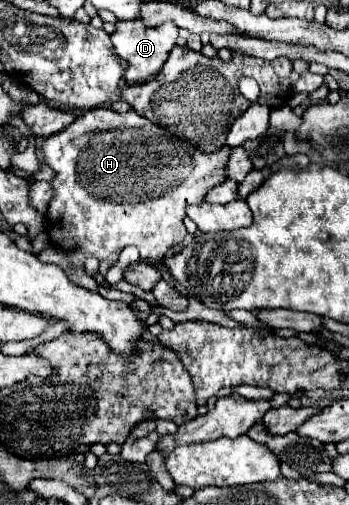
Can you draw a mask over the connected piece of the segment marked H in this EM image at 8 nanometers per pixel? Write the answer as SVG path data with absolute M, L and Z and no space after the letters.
M95 108L95 110L87 110L87 112L79 114L77 120L75 120L69 128L65 128L63 132L59 132L59 134L55 134L55 136L45 138L45 142L43 142L43 146L41 146L41 156L43 156L41 160L43 160L47 166L51 166L53 172L57 174L55 180L51 182L53 190L55 190L55 196L53 196L53 200L51 200L51 204L49 204L49 210L47 210L47 228L49 228L49 232L53 234L55 246L59 246L59 248L63 248L63 250L69 252L73 266L85 264L85 260L87 260L89 256L95 256L95 258L103 260L103 258L107 258L109 254L119 252L119 250L125 248L125 246L137 246L137 250L139 250L139 254L141 254L141 260L147 262L147 264L157 264L157 262L161 262L163 256L167 254L167 250L169 250L173 244L183 242L185 236L187 236L187 230L185 230L185 224L183 224L187 204L199 204L199 202L203 202L205 196L207 196L207 190L211 190L211 186L219 186L219 182L227 180L227 172L225 172L225 170L227 170L229 152L231 152L231 148L225 146L225 148L221 148L221 150L217 150L217 152L201 154L201 152L195 150L195 146L191 146L187 140L175 138L171 132L167 132L167 130L163 130L161 126L157 126L157 124L149 122L147 118L139 116L135 110L129 110L129 112L125 112L125 114L117 114L117 112L113 112L111 108Z

